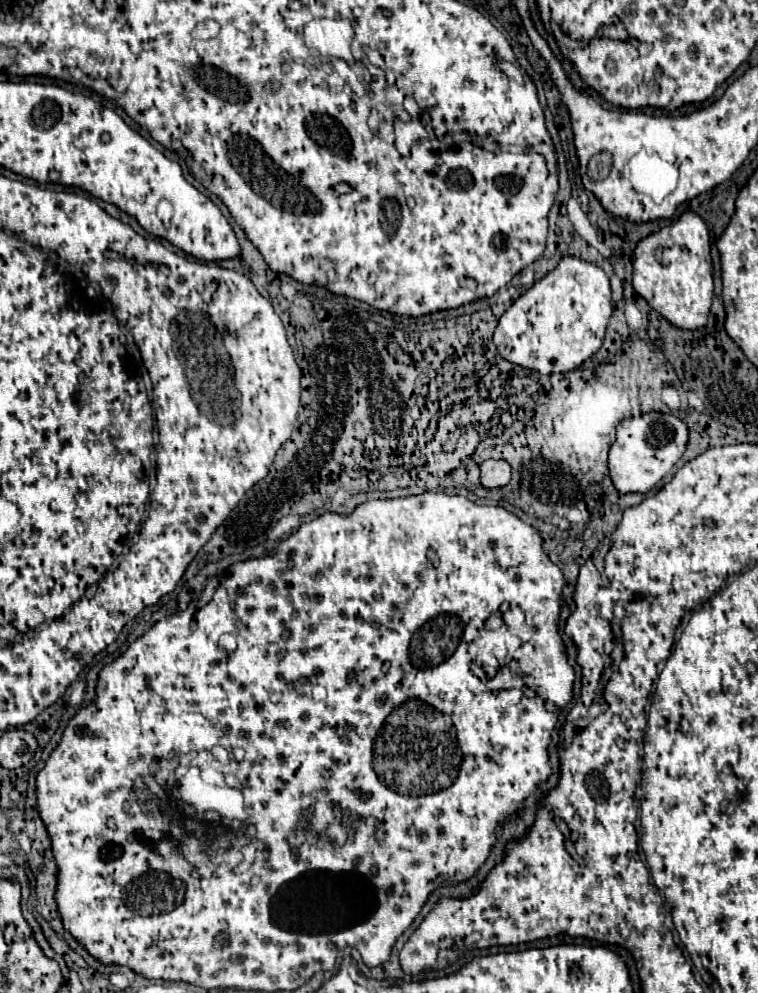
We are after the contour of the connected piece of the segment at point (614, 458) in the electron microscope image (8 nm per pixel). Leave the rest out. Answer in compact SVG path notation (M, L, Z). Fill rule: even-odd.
M646 413L626 419L618 425L616 443L610 449L610 477L620 493L648 493L664 479L676 461L684 455L688 443L688 425L670 413Z

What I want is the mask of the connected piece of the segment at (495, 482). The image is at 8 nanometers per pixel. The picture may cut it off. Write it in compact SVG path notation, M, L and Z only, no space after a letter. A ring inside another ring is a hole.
M488 459L480 465L480 469L482 469L480 481L484 487L490 487L490 489L504 487L512 477L512 467L504 459Z

